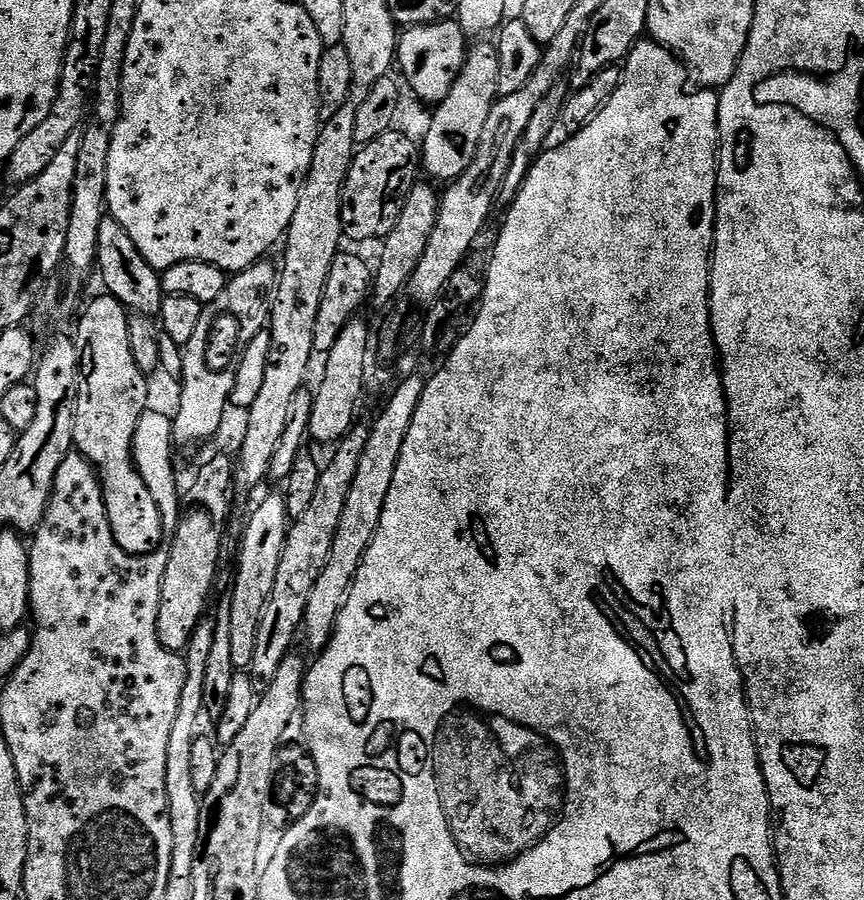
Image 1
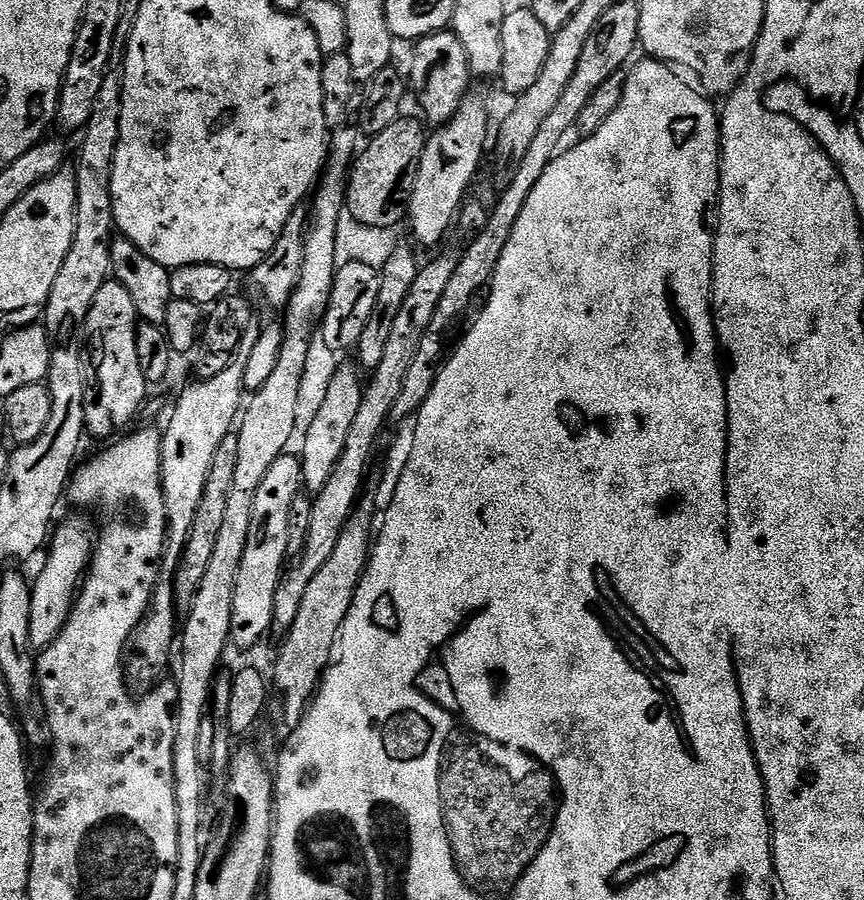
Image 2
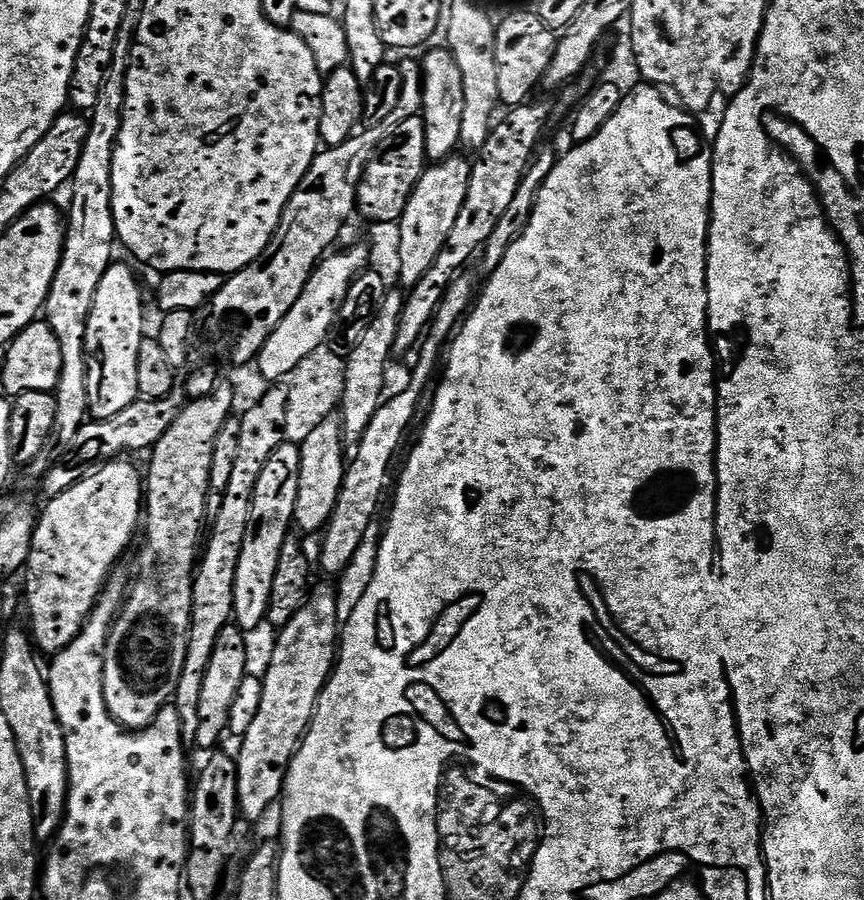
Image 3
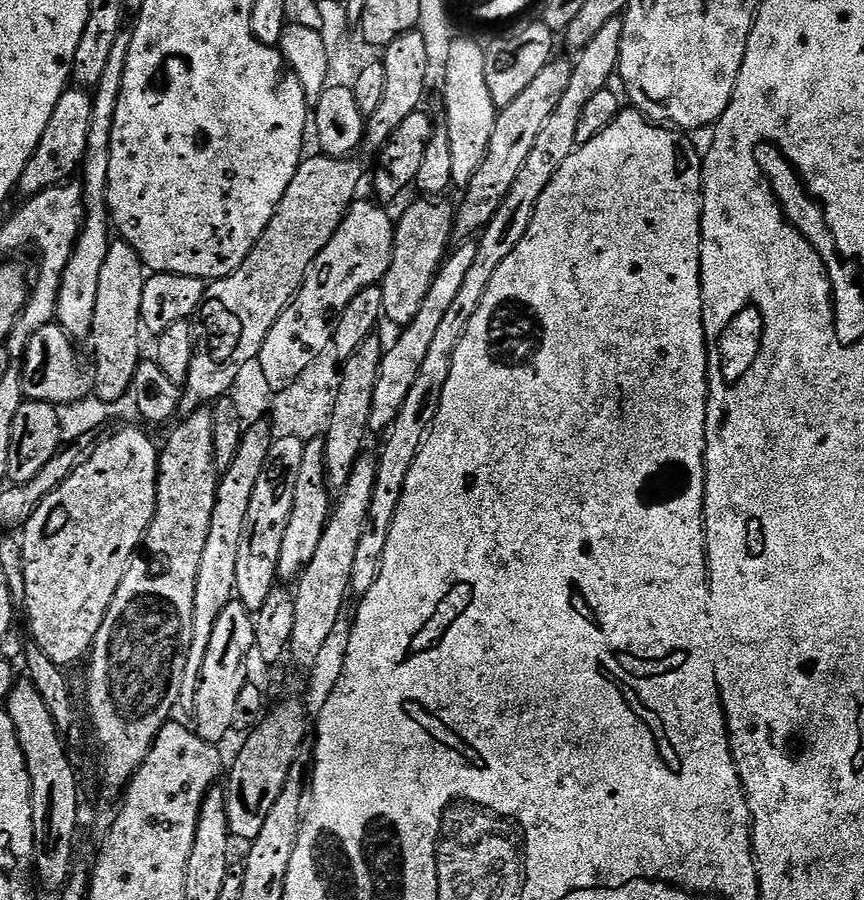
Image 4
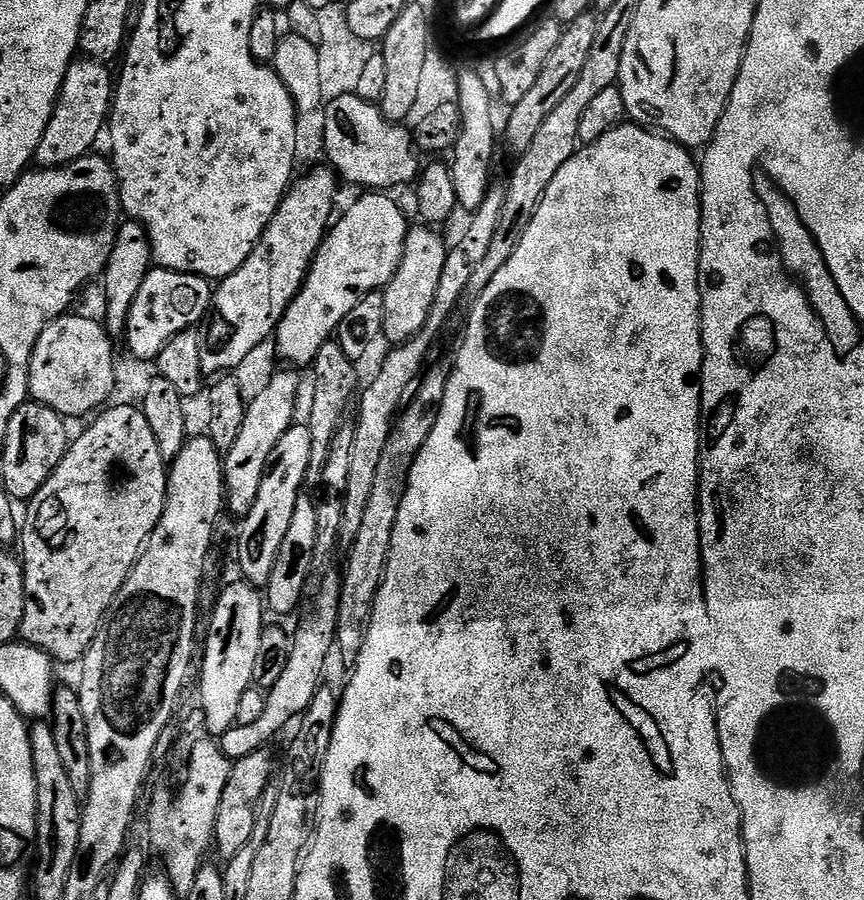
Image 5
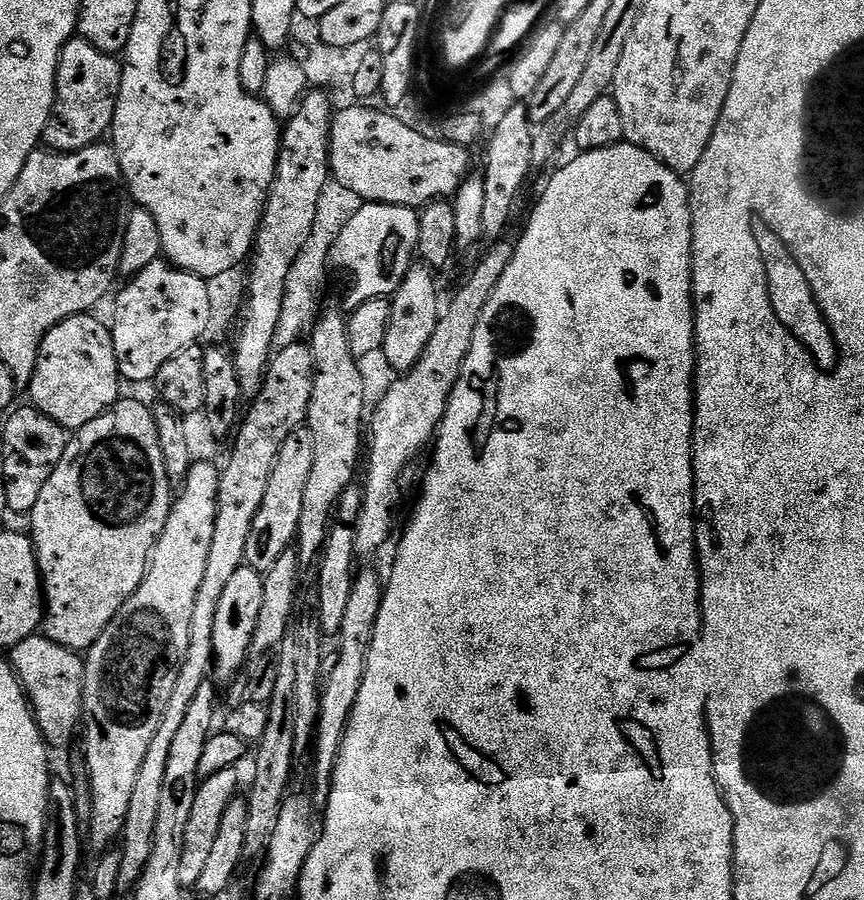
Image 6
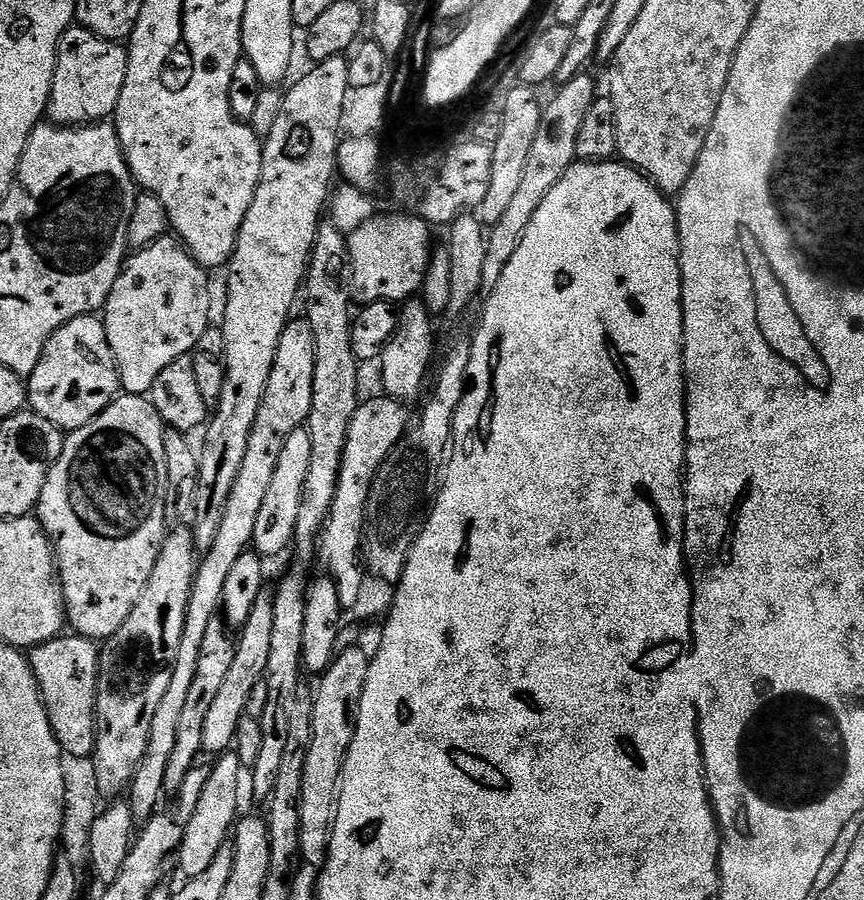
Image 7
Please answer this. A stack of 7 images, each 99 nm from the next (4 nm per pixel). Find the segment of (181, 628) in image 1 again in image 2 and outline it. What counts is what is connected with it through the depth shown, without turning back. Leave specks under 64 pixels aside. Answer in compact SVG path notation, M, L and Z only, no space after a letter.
M229 434L226 438L222 438L218 454L214 454L214 462L210 466L210 474L202 490L198 514L194 514L194 526L190 530L184 553L180 555L174 573L174 595L181 609L187 610L192 607L192 600L198 594L198 586L202 586L202 578L206 578L206 566L210 566L210 557L214 554L216 535L218 530L222 530L222 521L226 518L226 502L230 502L230 486L234 486L236 467L238 467L238 438L235 434Z

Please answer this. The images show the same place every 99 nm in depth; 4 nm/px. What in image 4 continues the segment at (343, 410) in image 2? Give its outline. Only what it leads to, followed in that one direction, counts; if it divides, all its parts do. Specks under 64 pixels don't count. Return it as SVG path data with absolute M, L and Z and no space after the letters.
M314 439L304 445L302 470L298 470L298 486L294 486L294 510L290 510L290 522L282 536L282 554L278 554L277 577L284 582L295 582L310 566L318 542L328 525L328 518L334 509L333 493L328 491L328 471L324 465L324 440Z

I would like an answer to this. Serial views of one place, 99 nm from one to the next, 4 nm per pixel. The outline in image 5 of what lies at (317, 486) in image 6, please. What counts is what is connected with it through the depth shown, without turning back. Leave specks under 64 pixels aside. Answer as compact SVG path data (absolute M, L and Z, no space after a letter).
M330 342L318 350L316 363L311 365L310 372L314 375L314 410L306 427L310 430L310 466L308 467L307 483L312 486L319 485L320 475L324 469L326 458L330 454L330 446L334 442L334 436L340 432L345 423L344 415L348 412L348 403L353 403L357 395L356 388L357 365L346 354L342 354L342 346Z

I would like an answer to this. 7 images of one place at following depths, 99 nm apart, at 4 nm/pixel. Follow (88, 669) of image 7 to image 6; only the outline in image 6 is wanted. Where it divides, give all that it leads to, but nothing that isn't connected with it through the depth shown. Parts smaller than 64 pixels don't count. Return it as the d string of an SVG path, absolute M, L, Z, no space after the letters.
M43 634L22 638L10 650L12 669L20 679L24 694L32 706L38 730L49 749L71 749L72 739L77 739L84 710L84 660L72 648L58 646Z

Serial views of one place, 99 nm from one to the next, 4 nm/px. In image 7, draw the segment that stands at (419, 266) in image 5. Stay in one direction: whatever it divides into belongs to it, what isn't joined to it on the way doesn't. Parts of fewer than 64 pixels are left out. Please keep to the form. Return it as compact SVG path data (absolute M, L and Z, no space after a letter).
M413 298L399 309L396 333L378 358L380 380L384 383L383 395L390 396L393 400L408 402L411 401L411 396L419 394L420 387L428 376L428 367L432 364L432 351L436 348L436 340L432 337L432 320L433 313L429 312L423 299Z

